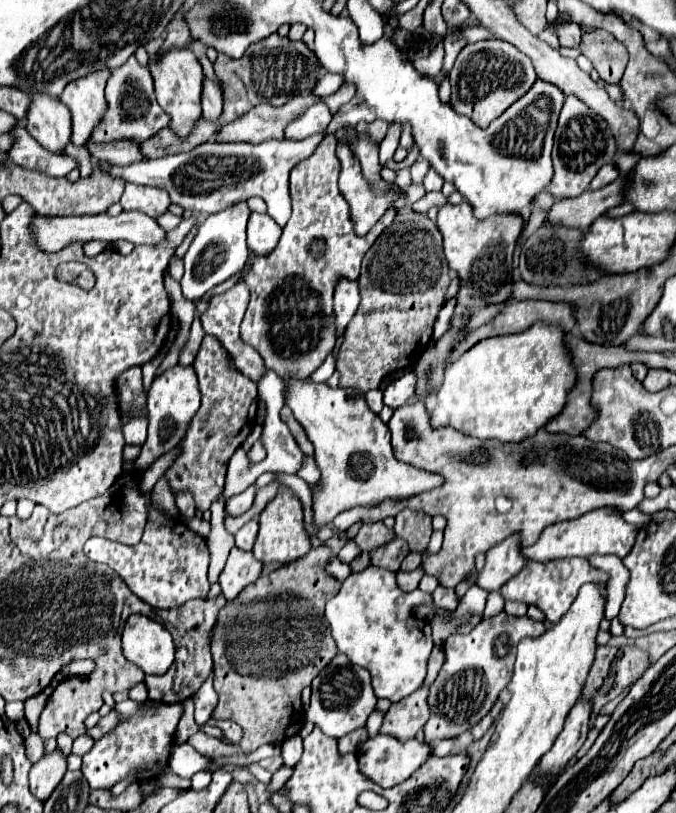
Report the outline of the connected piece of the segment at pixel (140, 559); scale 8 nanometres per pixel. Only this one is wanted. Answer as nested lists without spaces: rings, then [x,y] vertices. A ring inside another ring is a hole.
[[[153,507],[149,511],[143,539],[137,545],[126,547],[106,538],[92,537],[86,542],[84,552],[91,561],[104,563],[115,569],[135,595],[157,609],[177,609],[189,599],[207,597],[211,587],[207,579],[209,553],[205,539],[193,533],[179,519],[167,519]]]

